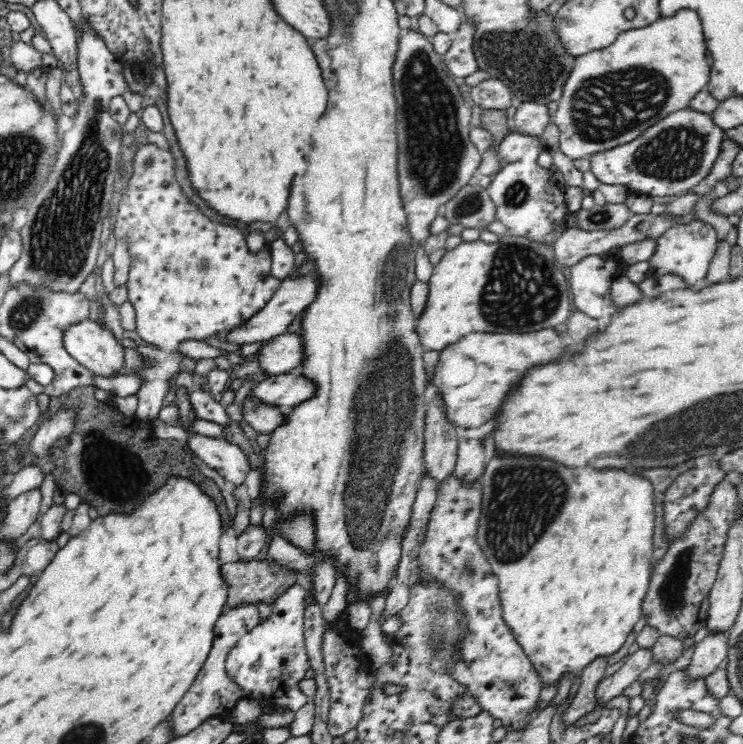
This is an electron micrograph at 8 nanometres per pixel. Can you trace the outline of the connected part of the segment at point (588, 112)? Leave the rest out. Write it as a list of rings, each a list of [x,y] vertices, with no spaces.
[[[680,10],[672,18],[659,18],[643,28],[618,35],[614,44],[576,57],[570,74],[565,78],[555,124],[559,128],[558,150],[570,160],[590,156],[614,146],[626,144],[640,136],[654,123],[669,114],[686,109],[698,90],[704,90],[711,66],[706,57],[705,38],[700,17],[694,10]]]

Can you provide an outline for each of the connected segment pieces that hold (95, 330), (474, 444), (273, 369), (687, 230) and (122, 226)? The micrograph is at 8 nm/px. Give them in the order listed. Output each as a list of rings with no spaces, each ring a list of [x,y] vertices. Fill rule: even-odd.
[[[88,318],[68,325],[63,330],[62,346],[72,359],[96,375],[108,377],[122,371],[124,343],[116,343],[116,339],[112,336],[110,329],[106,328],[104,330],[96,322],[90,321]]]
[[[479,439],[462,440],[458,442],[457,463],[453,477],[465,484],[481,480],[486,468],[484,445]]]
[[[285,332],[263,342],[253,354],[256,356],[259,373],[266,376],[288,373],[298,365],[302,365],[301,336]]]
[[[696,220],[686,223],[686,225],[672,223],[672,226],[655,240],[654,254],[647,261],[649,275],[658,277],[673,274],[679,276],[686,287],[698,286],[700,282],[706,280],[710,262],[716,254],[716,245],[718,244],[714,228]]]
[[[152,142],[140,144],[137,147],[134,154],[132,154],[132,158],[130,160],[130,170],[132,170],[132,172],[130,172],[130,177],[128,178],[128,184],[124,186],[124,190],[122,190],[122,194],[120,194],[120,200],[118,200],[118,211],[116,212],[116,218],[114,218],[113,234],[114,234],[114,239],[116,239],[116,241],[124,241],[126,243],[126,248],[128,249],[128,256],[130,257],[130,266],[128,266],[129,275],[125,283],[125,286],[126,286],[126,296],[128,297],[127,301],[130,304],[132,304],[132,308],[134,308],[134,312],[135,312],[135,322],[136,322],[135,330],[138,333],[138,336],[140,336],[140,338],[144,342],[147,342],[148,344],[152,345],[152,346],[149,346],[149,345],[135,346],[136,353],[138,353],[138,357],[140,357],[140,359],[142,360],[142,364],[138,366],[137,369],[130,370],[128,372],[128,374],[133,375],[133,377],[139,378],[139,383],[141,384],[138,387],[138,390],[135,392],[135,395],[137,398],[137,409],[135,410],[135,414],[138,415],[142,420],[144,419],[152,420],[152,419],[157,418],[158,411],[162,408],[162,406],[164,406],[164,398],[166,398],[166,394],[170,392],[170,386],[171,386],[170,380],[172,380],[172,376],[174,376],[174,374],[178,372],[180,362],[182,362],[182,359],[185,357],[183,356],[183,354],[181,354],[177,350],[177,344],[179,342],[182,342],[182,340],[186,340],[187,338],[195,338],[196,340],[206,340],[206,338],[210,338],[210,336],[214,336],[214,334],[216,334],[216,336],[222,336],[226,334],[230,329],[233,329],[235,326],[242,324],[242,322],[244,322],[245,320],[248,320],[253,314],[256,314],[259,310],[262,310],[262,307],[266,306],[266,303],[270,301],[270,298],[272,298],[272,296],[276,293],[276,290],[278,290],[278,288],[281,286],[281,280],[270,275],[271,257],[270,257],[268,244],[264,247],[264,249],[258,255],[254,256],[250,254],[250,252],[248,252],[248,249],[247,249],[247,242],[244,241],[244,238],[242,237],[241,232],[237,228],[230,228],[228,226],[222,226],[220,225],[220,223],[210,221],[210,219],[208,219],[207,217],[204,217],[204,215],[202,215],[202,213],[200,213],[200,211],[198,211],[198,209],[196,209],[194,205],[190,205],[190,203],[188,203],[188,199],[186,199],[186,197],[182,195],[182,191],[180,191],[180,187],[178,187],[178,184],[176,183],[176,178],[174,177],[174,170],[172,169],[172,157],[168,150],[164,148],[160,148],[160,146],[157,146],[156,144]],[[146,158],[150,158],[150,160],[152,160],[152,164],[150,164],[150,166],[143,165],[143,162],[144,160],[146,160]]]

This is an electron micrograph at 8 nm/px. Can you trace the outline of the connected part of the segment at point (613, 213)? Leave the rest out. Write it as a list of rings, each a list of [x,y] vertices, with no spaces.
[[[606,203],[604,206],[594,205],[591,210],[582,210],[577,222],[579,229],[584,231],[610,231],[624,226],[632,213],[624,203]]]

